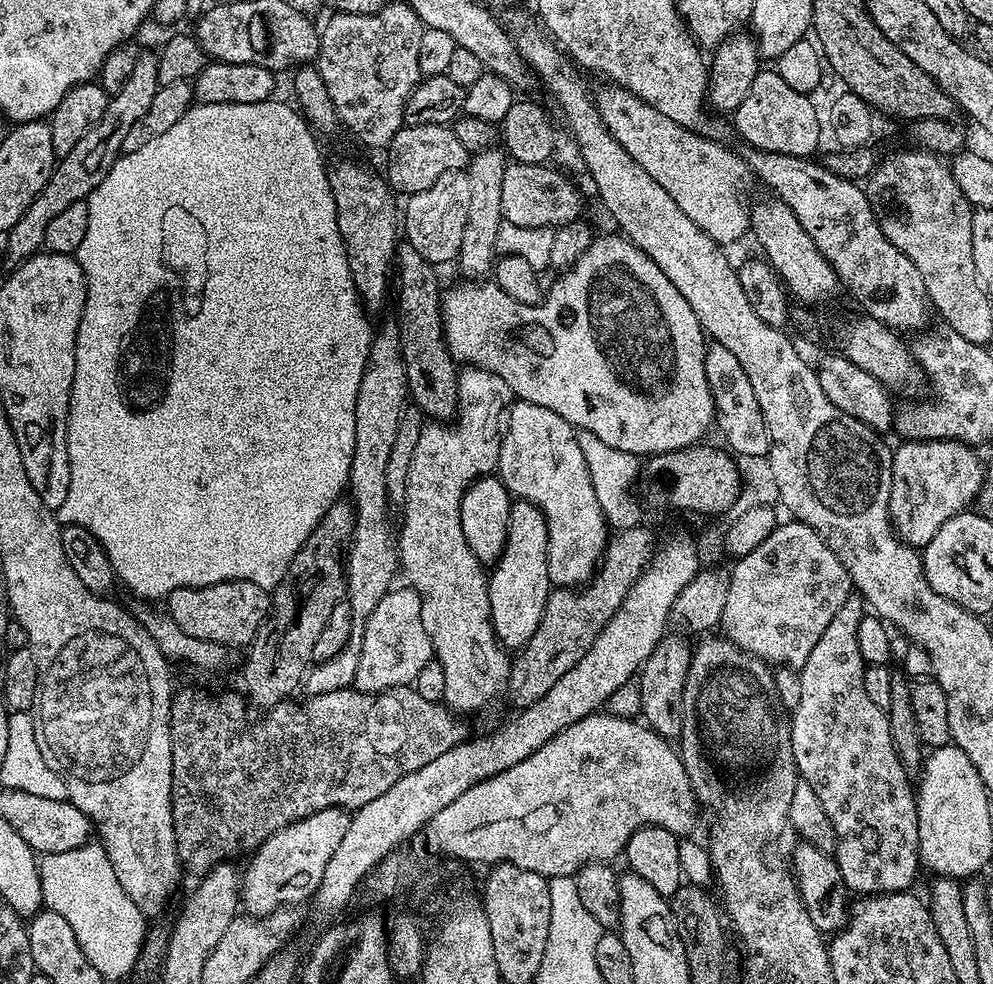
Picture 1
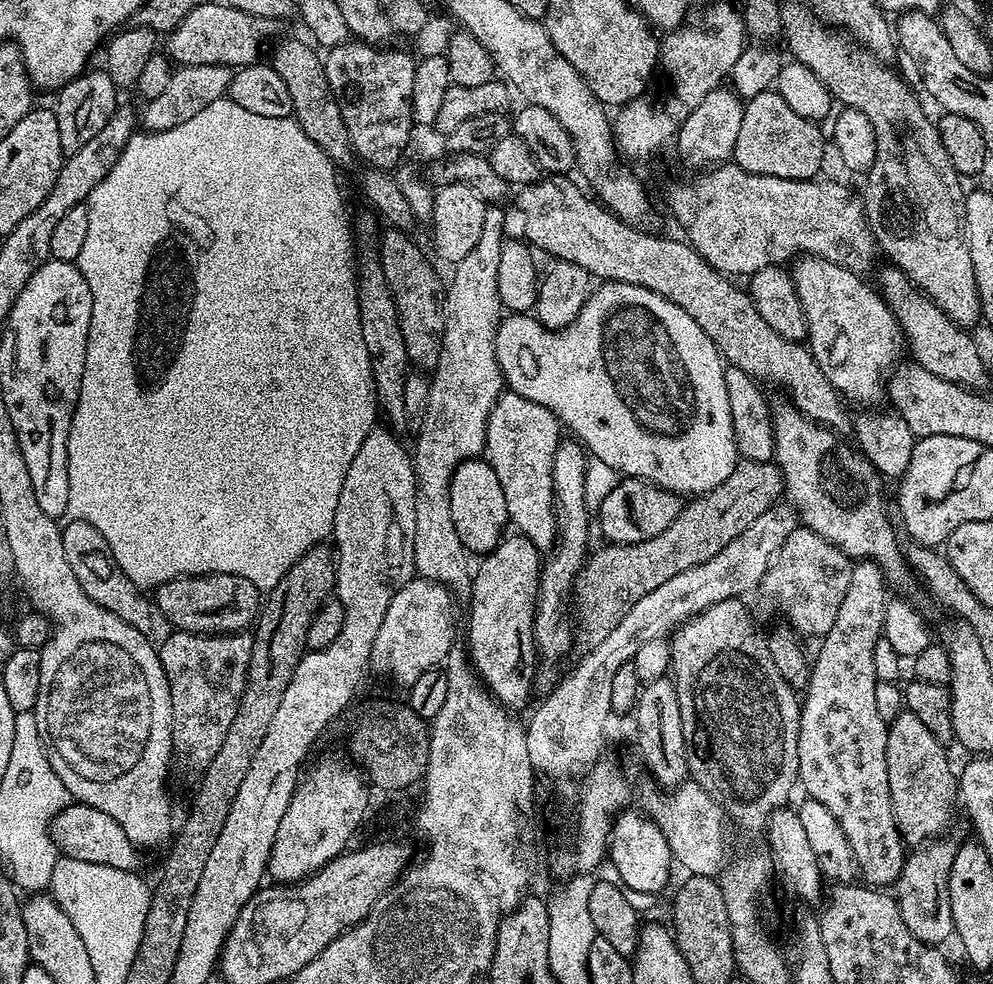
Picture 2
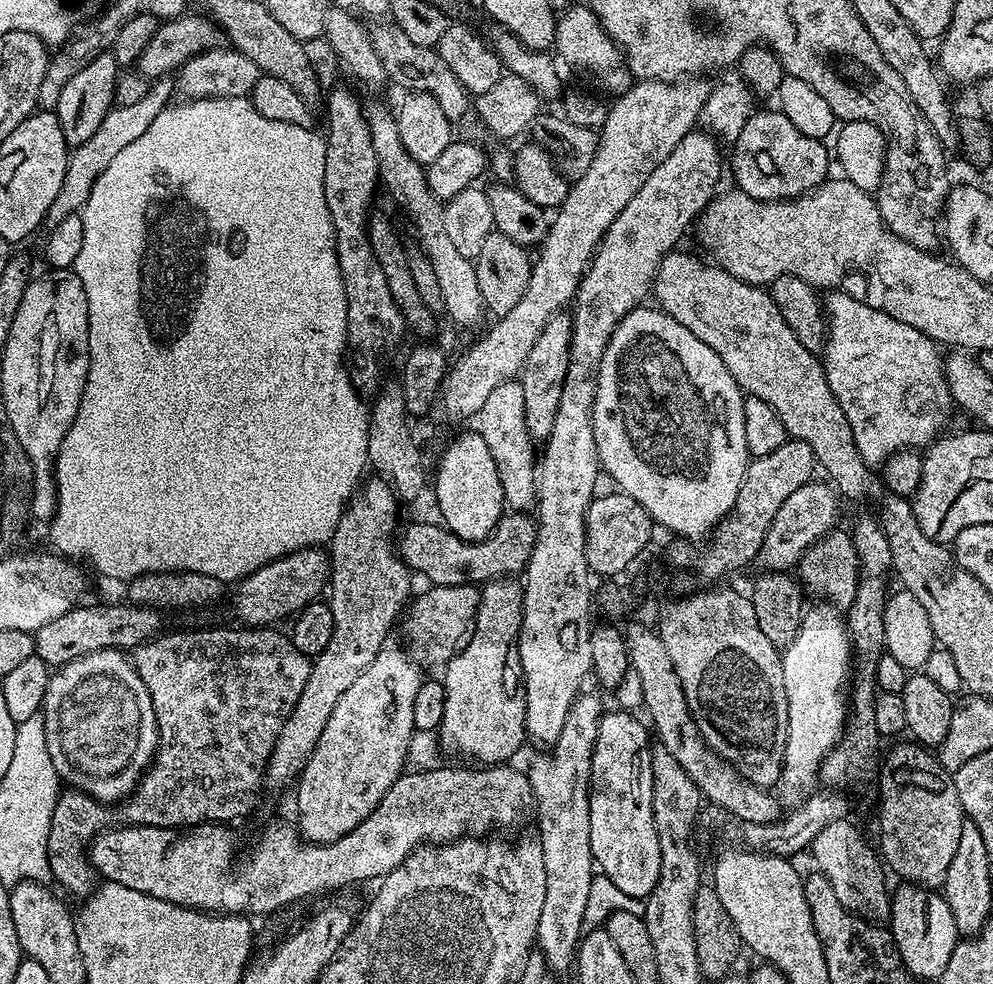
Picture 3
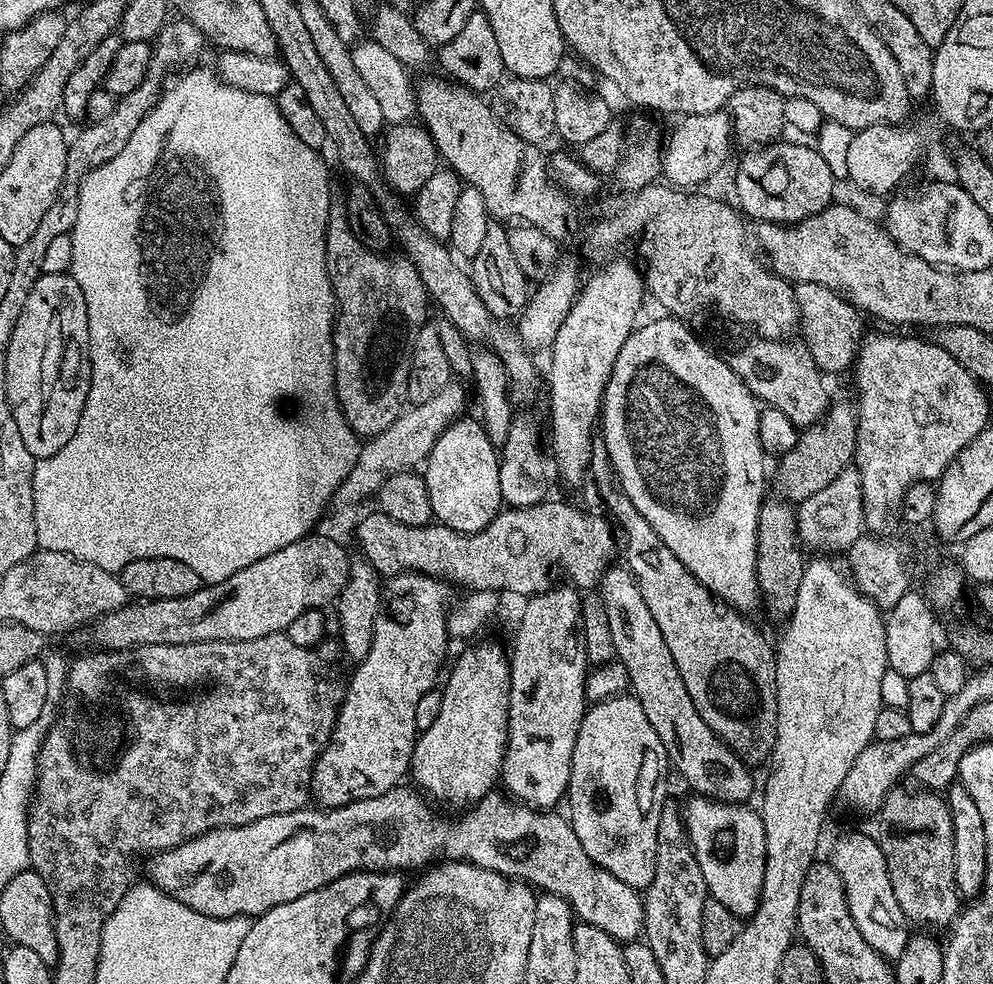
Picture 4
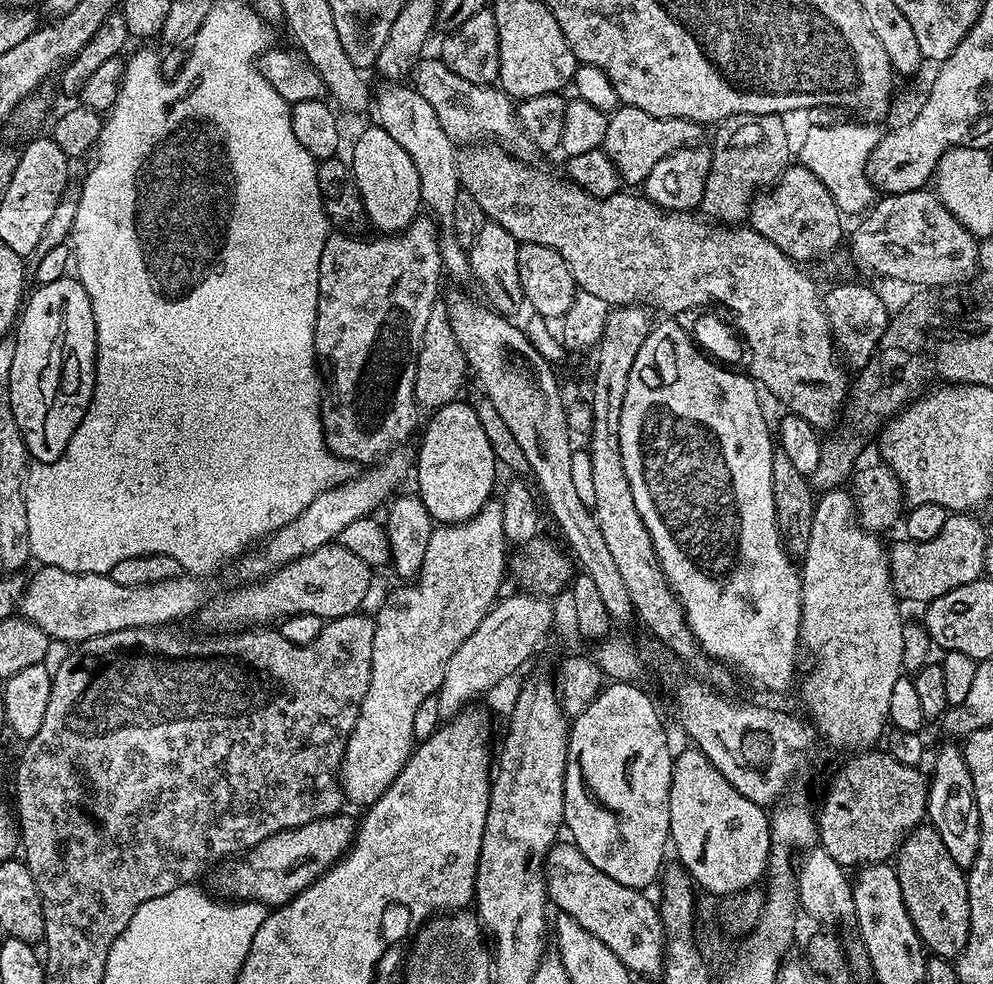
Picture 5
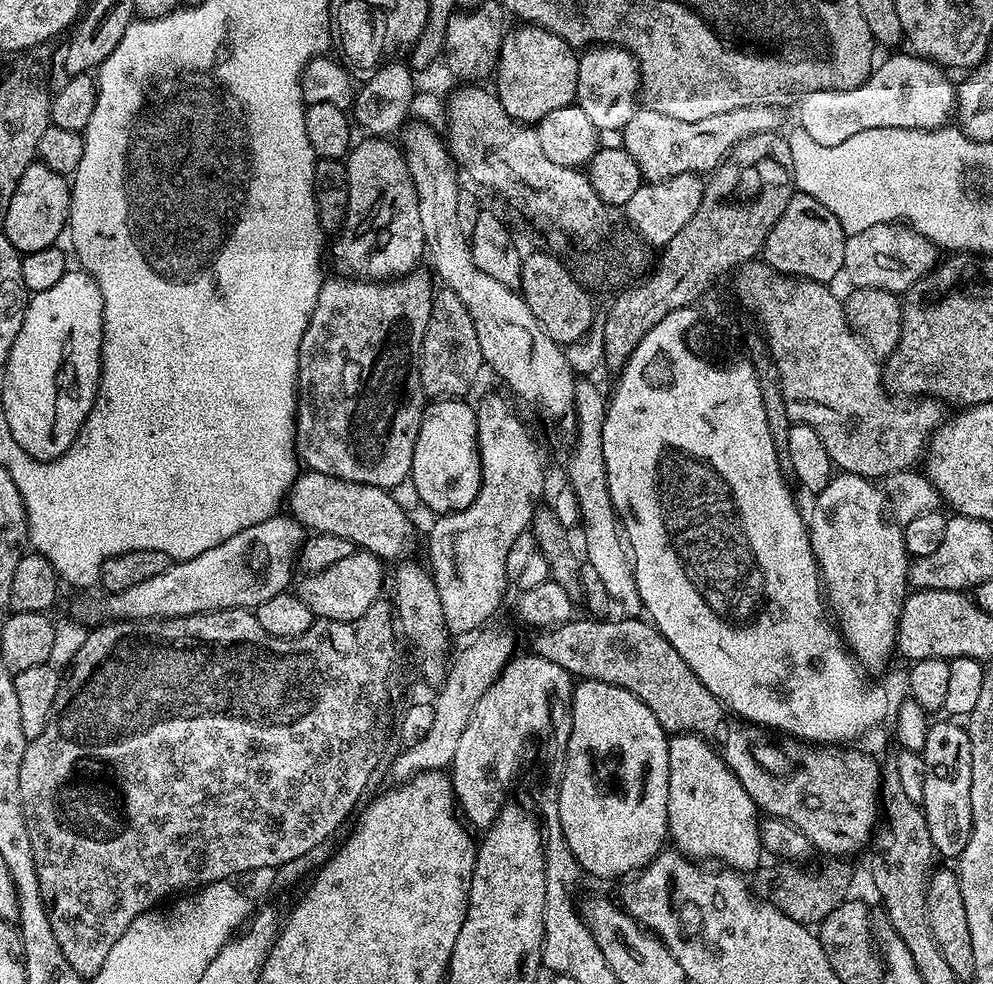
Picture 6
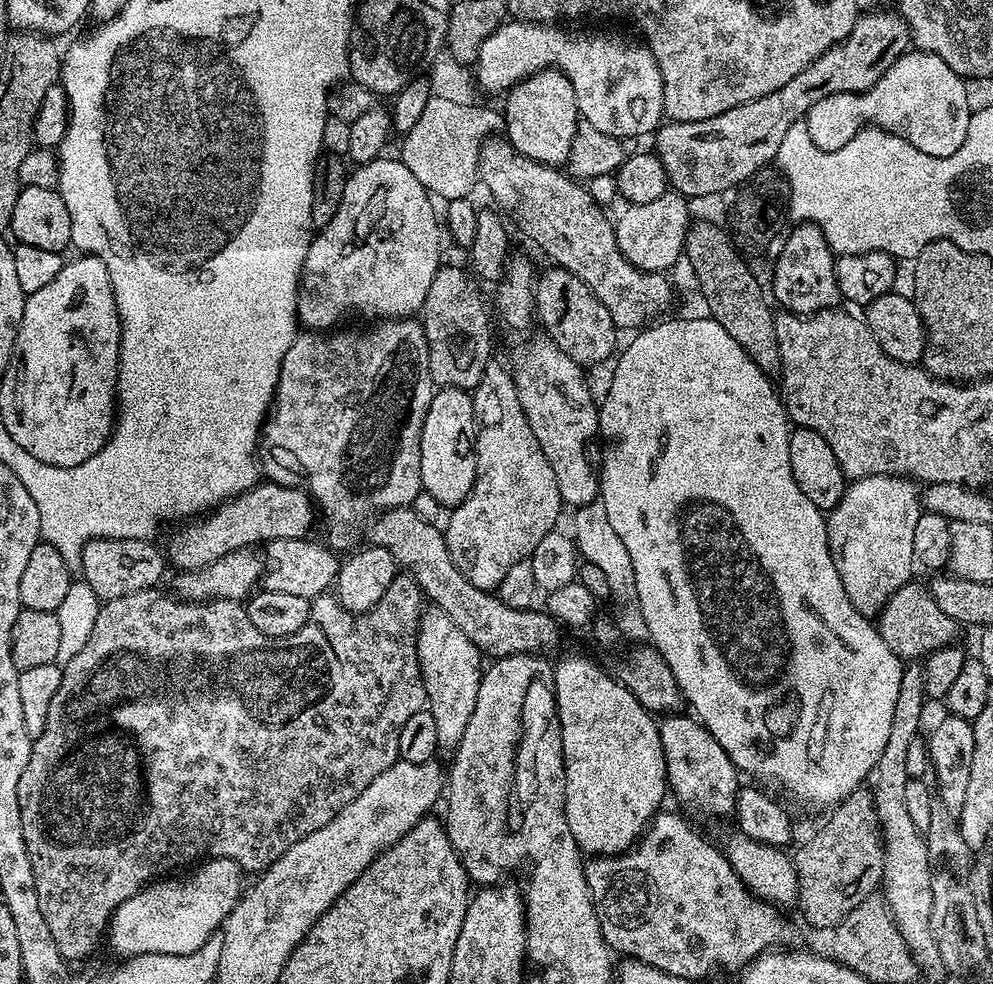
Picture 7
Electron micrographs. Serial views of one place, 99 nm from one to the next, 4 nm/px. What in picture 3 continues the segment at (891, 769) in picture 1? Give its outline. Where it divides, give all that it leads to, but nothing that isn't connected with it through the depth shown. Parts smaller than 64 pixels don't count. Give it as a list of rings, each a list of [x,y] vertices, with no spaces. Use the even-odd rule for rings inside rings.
[[[875,515],[864,516],[853,528],[850,528],[850,535],[854,542],[854,550],[858,554],[860,563],[860,581],[858,590],[854,594],[854,602],[846,609],[846,623],[848,626],[848,639],[851,640],[854,649],[854,679],[850,684],[850,715],[846,721],[844,735],[840,741],[829,752],[820,767],[820,780],[829,789],[844,790],[847,784],[864,784],[868,779],[873,779],[874,773],[878,768],[876,762],[876,747],[882,743],[874,726],[874,702],[876,701],[876,664],[881,656],[885,655],[885,642],[883,630],[883,614],[890,595],[887,576],[892,572],[892,559],[890,558],[890,542],[886,542],[886,534],[882,530],[879,519]]]

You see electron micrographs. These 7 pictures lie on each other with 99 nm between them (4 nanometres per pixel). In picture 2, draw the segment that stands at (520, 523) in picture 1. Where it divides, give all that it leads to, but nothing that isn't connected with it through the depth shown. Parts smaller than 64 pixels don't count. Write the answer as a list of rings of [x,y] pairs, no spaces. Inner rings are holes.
[[[508,534],[501,540],[493,552],[487,553],[480,565],[475,565],[470,581],[472,613],[468,616],[470,636],[466,646],[470,653],[470,662],[480,677],[485,689],[488,689],[503,707],[517,710],[528,700],[532,692],[532,679],[536,676],[536,606],[540,598],[540,569],[542,552],[532,540],[521,534]]]

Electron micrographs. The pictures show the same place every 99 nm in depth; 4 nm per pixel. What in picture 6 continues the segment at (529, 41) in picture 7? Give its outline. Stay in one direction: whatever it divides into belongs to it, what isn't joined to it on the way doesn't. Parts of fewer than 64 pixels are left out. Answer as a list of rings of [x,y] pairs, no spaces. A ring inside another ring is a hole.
[[[592,46],[580,56],[575,103],[590,117],[601,133],[619,133],[634,118],[640,95],[640,67],[636,57],[624,48]]]

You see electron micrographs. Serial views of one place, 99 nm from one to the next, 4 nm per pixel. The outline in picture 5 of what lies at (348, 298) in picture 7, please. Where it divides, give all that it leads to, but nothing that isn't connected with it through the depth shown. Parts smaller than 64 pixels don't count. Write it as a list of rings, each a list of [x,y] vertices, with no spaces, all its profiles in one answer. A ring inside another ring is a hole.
[[[379,126],[368,128],[356,140],[350,155],[350,167],[362,194],[369,225],[380,234],[400,234],[409,228],[422,208],[418,169],[414,158]]]

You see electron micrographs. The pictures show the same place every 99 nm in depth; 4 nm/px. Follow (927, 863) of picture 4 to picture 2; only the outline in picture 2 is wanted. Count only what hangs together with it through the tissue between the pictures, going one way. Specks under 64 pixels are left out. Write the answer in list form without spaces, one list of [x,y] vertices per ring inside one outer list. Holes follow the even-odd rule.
[[[908,709],[901,711],[888,726],[886,768],[891,805],[900,836],[907,845],[920,846],[943,835],[952,818],[958,798],[958,778],[944,748]]]

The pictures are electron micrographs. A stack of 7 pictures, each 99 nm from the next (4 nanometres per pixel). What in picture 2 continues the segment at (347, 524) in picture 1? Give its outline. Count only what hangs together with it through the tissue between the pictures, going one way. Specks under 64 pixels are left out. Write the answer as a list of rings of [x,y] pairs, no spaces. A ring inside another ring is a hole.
[[[328,546],[312,548],[298,561],[274,586],[262,604],[262,611],[255,625],[252,641],[252,661],[248,667],[248,684],[238,706],[238,714],[234,714],[234,722],[230,730],[226,730],[226,738],[215,758],[203,769],[204,785],[196,792],[196,804],[206,816],[220,816],[225,819],[238,794],[238,786],[242,786],[242,778],[246,778],[246,770],[250,770],[250,762],[254,762],[254,754],[258,746],[262,746],[262,738],[266,738],[266,730],[270,730],[278,705],[282,703],[282,694],[286,694],[286,686],[290,686],[290,678],[294,678],[294,670],[304,657],[308,647],[308,631],[310,622],[318,614],[318,610],[327,604],[336,590],[336,557]]]

